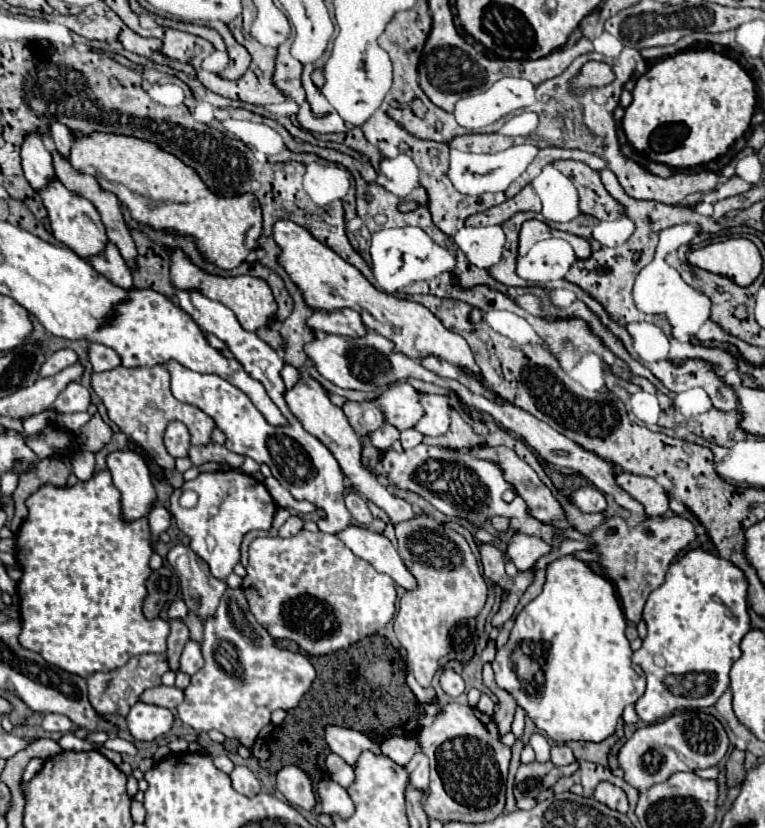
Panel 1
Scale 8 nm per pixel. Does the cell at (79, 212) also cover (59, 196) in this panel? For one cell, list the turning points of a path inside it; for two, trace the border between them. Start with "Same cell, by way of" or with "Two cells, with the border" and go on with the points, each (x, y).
Same cell, by way of (66, 210)

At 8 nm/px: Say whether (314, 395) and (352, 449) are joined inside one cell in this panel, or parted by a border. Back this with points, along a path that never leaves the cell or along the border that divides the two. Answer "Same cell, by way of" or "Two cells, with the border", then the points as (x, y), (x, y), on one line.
Same cell, by way of (331, 429)

